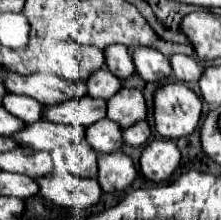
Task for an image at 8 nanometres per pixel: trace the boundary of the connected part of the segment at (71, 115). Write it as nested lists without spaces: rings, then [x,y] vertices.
[[[84,95],[82,99],[68,99],[64,103],[44,105],[42,117],[52,123],[88,127],[90,123],[96,123],[98,119],[106,117],[106,101]]]

